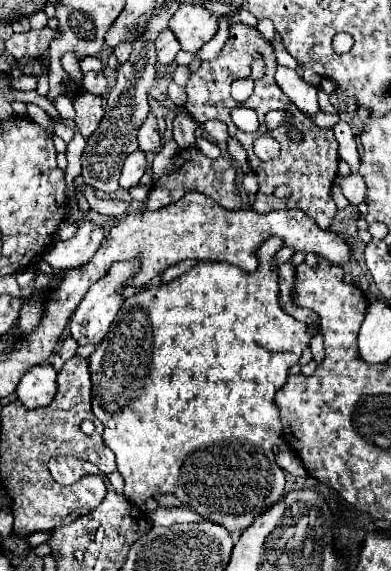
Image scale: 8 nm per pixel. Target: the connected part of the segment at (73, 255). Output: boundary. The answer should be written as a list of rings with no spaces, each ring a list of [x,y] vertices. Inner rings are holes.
[[[84,222],[78,228],[74,238],[70,238],[66,242],[56,240],[44,254],[44,260],[54,270],[82,268],[96,254],[96,248],[100,248],[102,240],[104,240],[104,230],[100,226],[96,226],[94,222]]]

